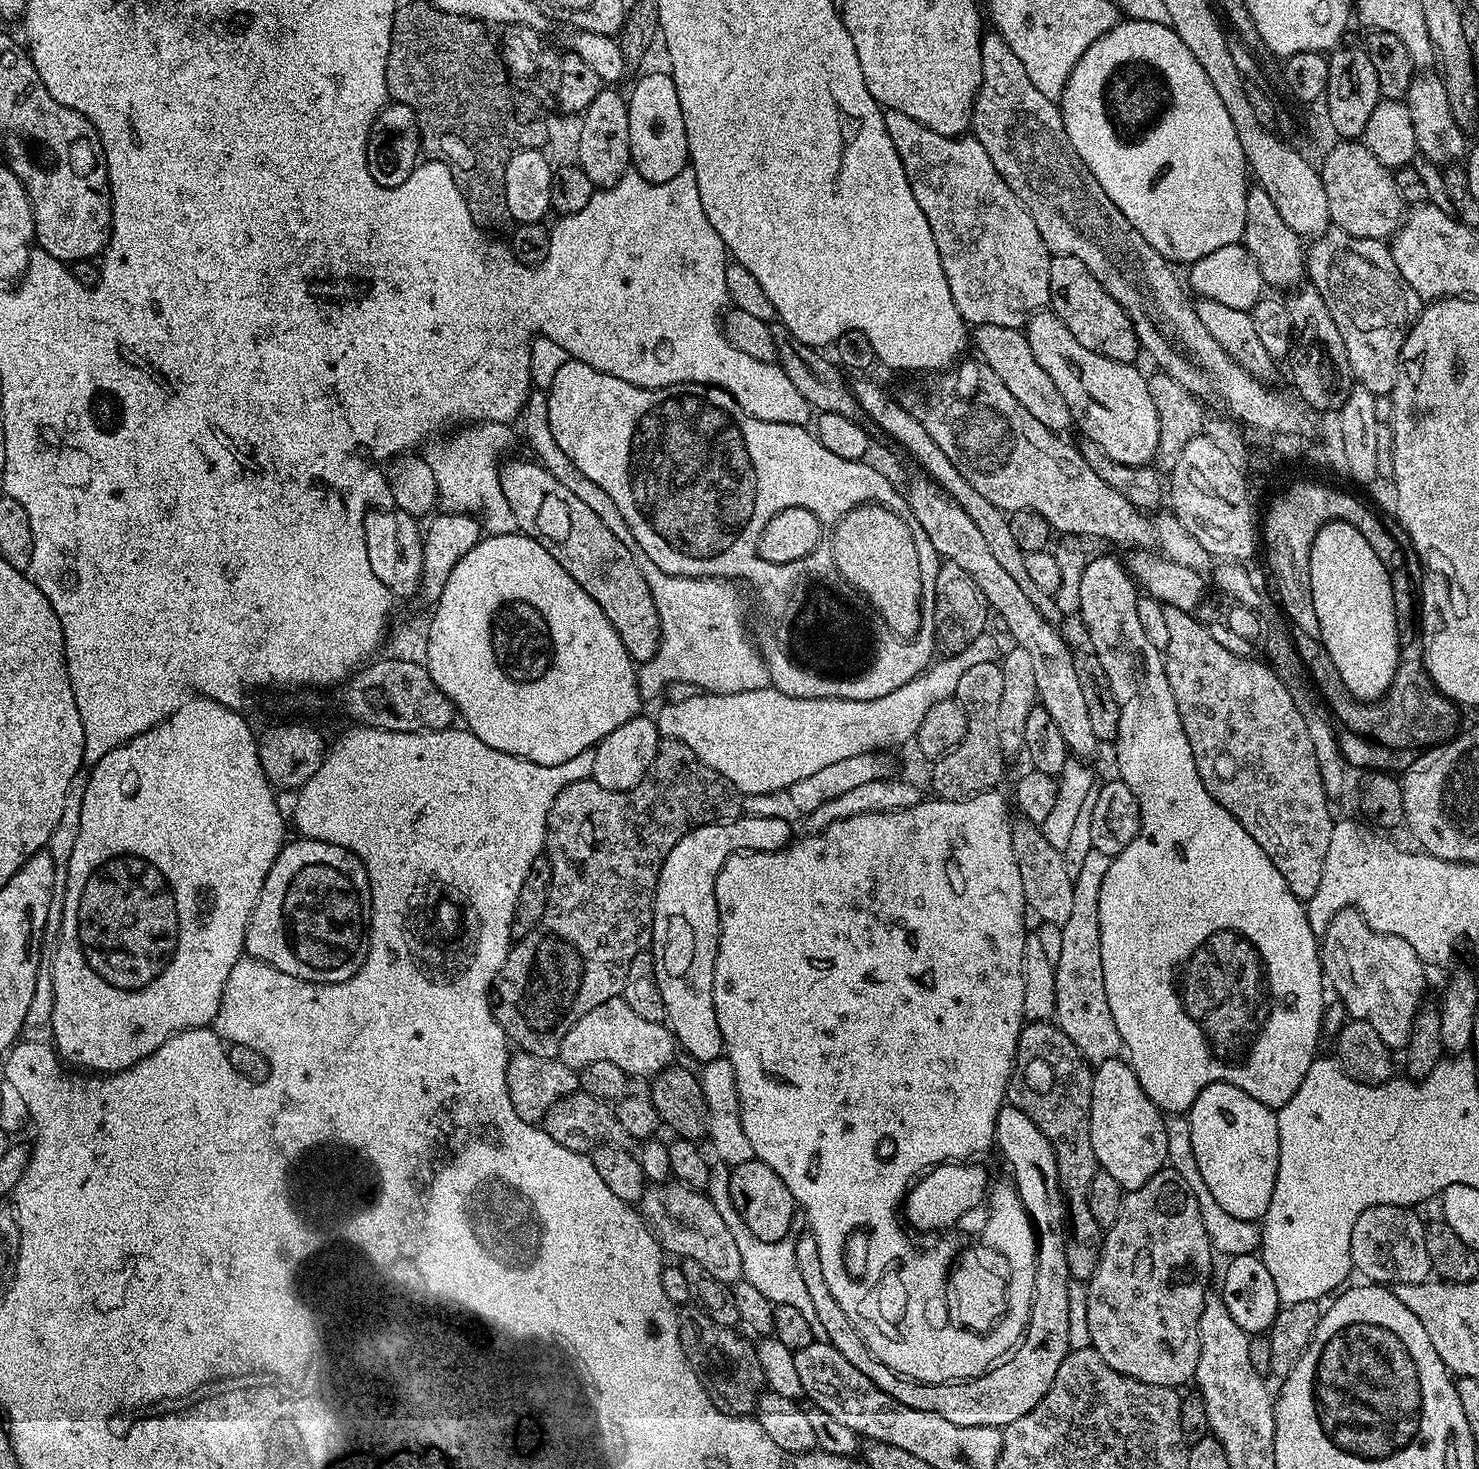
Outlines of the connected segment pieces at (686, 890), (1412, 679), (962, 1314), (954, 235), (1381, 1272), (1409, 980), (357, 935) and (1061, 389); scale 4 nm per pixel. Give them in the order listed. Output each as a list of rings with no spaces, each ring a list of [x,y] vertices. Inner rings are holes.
[[[741,815],[739,820],[725,822],[722,824],[703,824],[700,828],[692,828],[681,840],[674,846],[674,850],[670,850],[670,854],[666,858],[666,862],[660,871],[660,877],[656,883],[656,894],[654,897],[654,907],[652,909],[652,942],[650,951],[654,958],[654,970],[658,978],[658,990],[662,990],[662,1002],[666,1006],[666,1024],[672,1029],[672,1035],[676,1037],[676,1043],[681,1049],[688,1051],[700,1062],[721,1059],[724,1051],[724,1039],[718,1030],[718,1018],[714,1014],[714,998],[712,997],[712,983],[714,982],[714,966],[716,965],[716,951],[718,950],[718,942],[720,941],[720,915],[718,914],[718,906],[716,905],[716,879],[722,870],[722,866],[726,862],[726,858],[734,852],[777,852],[779,848],[787,848],[793,839],[793,825],[781,818],[770,817],[752,817]]]
[[[1408,620],[1404,624],[1408,628],[1408,636],[1400,638],[1400,665],[1396,667],[1388,693],[1375,702],[1356,700],[1354,694],[1346,690],[1346,682],[1342,682],[1342,674],[1338,674],[1319,636],[1308,640],[1308,648],[1297,648],[1294,652],[1296,656],[1301,652],[1308,652],[1308,656],[1299,659],[1299,663],[1308,660],[1307,664],[1302,666],[1303,671],[1316,683],[1321,698],[1328,703],[1329,710],[1336,715],[1335,723],[1337,725],[1340,723],[1341,729],[1370,738],[1382,746],[1427,750],[1447,744],[1453,736],[1457,735],[1461,727],[1459,726],[1461,709],[1428,677],[1424,665],[1424,643],[1420,641],[1420,629],[1417,623]],[[1408,664],[1416,664],[1416,668],[1408,668]]]
[[[976,1248],[966,1250],[964,1256],[960,1256],[960,1262],[956,1262],[956,1274],[950,1274],[950,1310],[954,1316],[954,1324],[962,1332],[972,1332],[974,1336],[986,1336],[986,1328],[990,1322],[994,1322],[998,1312],[1010,1314],[1010,1306],[1006,1306],[1006,1286],[1002,1284],[1008,1280],[1008,1270],[1012,1262],[996,1252],[992,1248]]]
[[[898,110],[885,111],[884,121],[886,134],[890,134],[890,142],[894,142],[894,150],[898,150],[898,158],[902,158],[902,166],[906,170],[910,190],[914,190],[914,198],[918,198],[918,206],[922,206],[922,214],[926,214],[926,222],[930,222],[934,243],[938,246],[938,258],[942,258],[942,270],[946,270],[946,282],[950,282],[950,298],[954,298],[954,306],[958,306],[961,318],[972,326],[989,324],[1023,329],[1037,312],[1049,307],[1050,262],[1052,261],[1046,242],[1042,242],[1042,234],[1038,234],[1038,226],[1034,226],[1034,218],[1028,212],[1028,207],[1016,197],[1014,190],[1010,190],[1010,186],[1006,186],[1002,174],[994,170],[994,162],[990,162],[990,154],[986,154],[982,142],[978,142],[975,135],[943,136],[922,126],[922,122],[914,122],[914,118]]]
[[[1376,1206],[1371,1207],[1370,1210],[1363,1211],[1355,1220],[1354,1230],[1351,1231],[1351,1258],[1353,1269],[1358,1273],[1360,1272],[1367,1281],[1371,1283],[1380,1283],[1385,1286],[1395,1286],[1397,1284],[1420,1284],[1425,1283],[1431,1275],[1431,1264],[1429,1262],[1429,1255],[1426,1251],[1426,1238],[1425,1238],[1425,1221],[1421,1219],[1415,1212],[1415,1209],[1398,1207],[1398,1206]]]
[[[1343,908],[1334,917],[1330,926],[1324,931],[1319,946],[1323,975],[1331,991],[1333,988],[1340,995],[1345,1010],[1349,1012],[1347,1015],[1353,1020],[1368,1020],[1370,1026],[1374,1026],[1374,1030],[1382,1034],[1382,1042],[1391,1045],[1395,1040],[1406,1041],[1411,1032],[1412,1020],[1422,1007],[1424,1000],[1422,998],[1426,965],[1418,958],[1418,954],[1414,954],[1414,946],[1410,946],[1406,938],[1398,938],[1385,932],[1375,932],[1359,912],[1350,908]]]
[[[296,838],[274,858],[246,930],[244,951],[315,984],[349,980],[368,953],[372,895],[363,862],[342,846]]]
[[[1026,326],[1026,335],[1030,342],[1030,350],[1034,350],[1034,358],[1038,358],[1038,366],[1054,378],[1054,386],[1058,386],[1058,394],[1066,398],[1066,406],[1072,415],[1072,423],[1084,431],[1089,440],[1098,442],[1114,462],[1122,462],[1126,466],[1148,464],[1155,457],[1160,438],[1160,422],[1158,410],[1154,406],[1154,398],[1150,398],[1148,381],[1145,373],[1136,369],[1135,363],[1123,364],[1114,362],[1105,356],[1094,354],[1094,350],[1086,350],[1078,338],[1074,342],[1036,342],[1036,326]]]

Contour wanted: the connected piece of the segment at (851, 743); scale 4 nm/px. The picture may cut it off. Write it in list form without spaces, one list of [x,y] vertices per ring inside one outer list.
[[[990,634],[980,635],[964,650],[956,655],[949,655],[946,660],[937,659],[927,670],[906,682],[893,693],[873,700],[819,700],[818,698],[790,698],[790,694],[782,694],[774,687],[762,690],[750,690],[742,694],[692,694],[677,704],[668,704],[654,719],[661,737],[677,740],[690,750],[706,766],[718,770],[740,793],[770,792],[788,789],[792,783],[817,773],[825,766],[833,765],[842,758],[867,752],[888,750],[891,744],[904,744],[915,741],[918,730],[922,726],[922,718],[930,714],[930,706],[943,700],[953,699],[958,690],[958,678],[970,670],[970,666],[978,666],[978,662],[996,660],[996,640]]]

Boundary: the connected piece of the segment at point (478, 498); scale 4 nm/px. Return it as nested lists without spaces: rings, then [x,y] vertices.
[[[492,424],[489,429],[480,427],[488,426],[465,427],[468,428],[465,432],[450,437],[442,447],[429,443],[423,449],[424,460],[434,472],[434,482],[438,482],[439,507],[444,512],[485,512],[488,516],[504,516],[508,524],[515,523],[514,510],[510,510],[510,502],[502,494],[498,465],[502,460],[500,455],[515,446],[517,433],[512,433],[508,424]]]

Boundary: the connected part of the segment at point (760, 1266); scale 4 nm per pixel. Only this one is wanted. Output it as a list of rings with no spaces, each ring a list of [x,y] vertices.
[[[734,1206],[716,1209],[726,1210],[726,1214],[722,1214],[722,1222],[726,1222],[730,1235],[734,1237],[734,1242],[738,1245],[738,1254],[742,1254],[743,1279],[754,1286],[759,1293],[764,1294],[773,1306],[777,1304],[794,1306],[810,1324],[815,1343],[827,1344],[826,1330],[810,1302],[810,1294],[806,1291],[806,1286],[802,1283],[802,1274],[798,1270],[798,1258],[794,1258],[795,1239],[762,1242],[762,1238],[754,1238],[754,1234],[750,1234],[746,1222],[742,1222],[742,1214],[738,1214]]]

